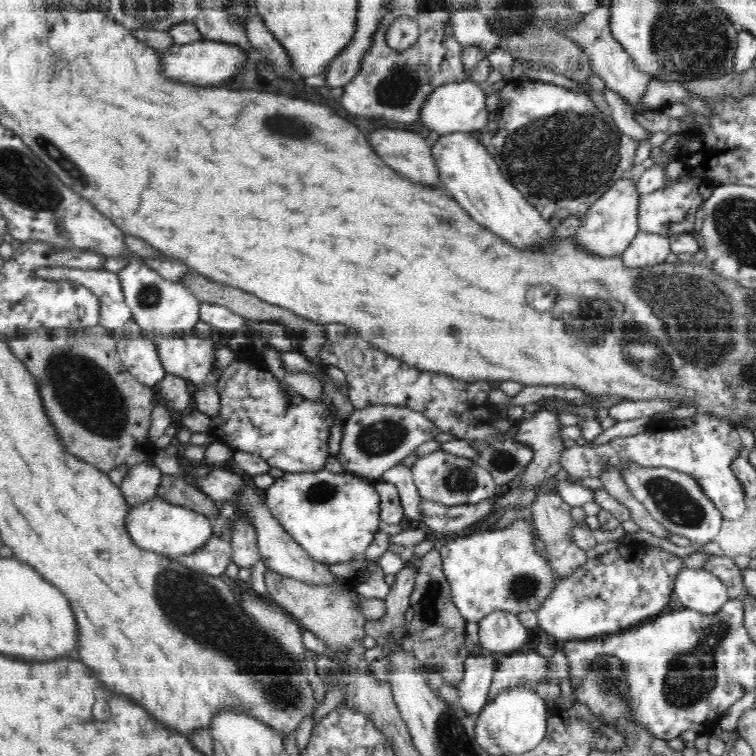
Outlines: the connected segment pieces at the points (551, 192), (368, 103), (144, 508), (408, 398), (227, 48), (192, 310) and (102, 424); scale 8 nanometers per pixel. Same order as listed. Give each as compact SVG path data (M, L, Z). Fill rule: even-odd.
M515 80L508 82L501 90L500 93L500 106L498 110L494 111L494 114L498 114L497 125L498 132L496 136L491 139L492 146L494 146L494 157L498 163L502 175L512 183L527 199L532 206L535 206L540 213L546 216L548 219L556 218L556 222L564 222L568 217L581 217L583 218L588 212L588 209L594 202L596 202L606 191L608 191L617 181L622 179L622 176L630 170L635 157L636 149L639 142L624 134L614 122L609 112L601 112L590 96L585 93L578 93L578 91L572 91L571 89L554 85L552 83L546 83L543 81L521 81Z
M446 9L432 10L430 16L434 16L434 20L429 16L422 16L418 42L406 50L397 51L388 46L385 40L390 24L396 20L396 10L390 10L388 14L385 14L384 22L380 24L380 30L375 35L375 41L372 42L373 46L362 58L358 74L343 86L341 104L350 114L362 116L362 118L384 118L384 120L392 120L392 122L413 124L419 120L420 109L425 103L425 99L433 93L437 86L469 79L470 74L466 74L461 61L464 47L453 36L448 36L444 28L448 22L448 11Z
M156 495L144 503L130 507L125 518L128 534L136 545L144 550L163 554L172 559L176 555L190 554L208 542L213 535L212 522L202 514L197 514L187 507L171 504Z
M354 328L348 329L346 336L340 341L327 341L320 350L318 359L344 372L347 381L346 395L355 410L380 404L410 408L434 422L441 432L472 442L477 451L475 461L488 470L498 486L514 485L533 459L530 447L510 440L508 432L492 428L492 424L496 422L496 406L488 406L488 394L494 390L490 381L468 383L442 373L421 371L373 347Z
M207 39L176 45L172 49L164 50L161 54L164 74L168 74L170 78L180 78L180 82L192 82L198 86L212 86L212 84L218 84L218 82L230 78L230 76L236 76L248 60L246 48L237 46L235 43Z
M129 260L117 273L132 319L140 326L142 336L153 341L154 335L164 337L195 334L194 326L199 321L200 301L192 291L180 282L172 282L160 276L152 267L141 260Z
M94 325L92 330L66 327L48 334L30 334L7 342L12 353L16 355L37 379L39 392L43 398L48 414L52 414L52 422L56 422L56 430L64 434L64 444L68 442L68 450L84 462L99 467L108 474L116 466L124 464L132 467L135 463L150 462L152 449L148 445L148 428L152 421L152 412L160 403L155 388L145 386L132 374L120 360L117 349L117 335L108 332L102 325Z

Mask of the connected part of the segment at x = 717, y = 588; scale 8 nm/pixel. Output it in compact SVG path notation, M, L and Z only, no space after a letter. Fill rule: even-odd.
M684 567L676 577L674 590L682 606L700 611L702 614L714 614L728 600L727 586L712 574L712 571L702 568Z

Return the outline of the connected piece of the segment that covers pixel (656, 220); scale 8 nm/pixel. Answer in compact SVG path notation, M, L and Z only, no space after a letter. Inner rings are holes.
M680 180L673 186L664 186L654 192L639 196L638 224L639 230L648 234L661 234L671 237L684 233L692 233L696 211L703 206L700 188L694 182Z

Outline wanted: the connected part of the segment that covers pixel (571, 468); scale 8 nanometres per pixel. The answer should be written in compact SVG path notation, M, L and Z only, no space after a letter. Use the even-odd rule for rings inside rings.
M695 415L693 418L684 418L680 428L662 430L662 432L642 432L626 438L614 438L602 446L572 446L563 453L560 468L564 468L568 478L574 476L581 482L588 477L599 478L601 472L608 466L618 469L621 475L621 464L634 462L646 467L668 467L692 475L704 494L714 502L716 509L726 521L736 521L744 515L743 483L734 474L732 463L738 456L745 453L738 431L728 419L723 416Z

